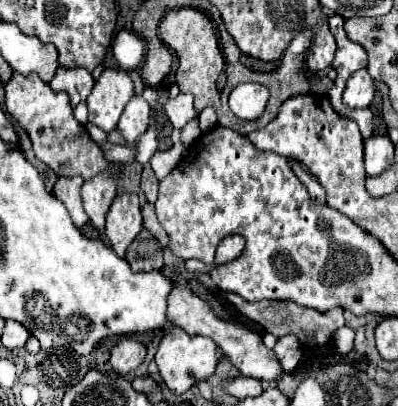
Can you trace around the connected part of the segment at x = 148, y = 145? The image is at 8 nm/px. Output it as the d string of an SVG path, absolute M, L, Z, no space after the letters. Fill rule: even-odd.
M151 121L149 131L141 137L141 141L137 145L137 163L145 165L155 151L157 151L157 137L155 137L155 123Z

